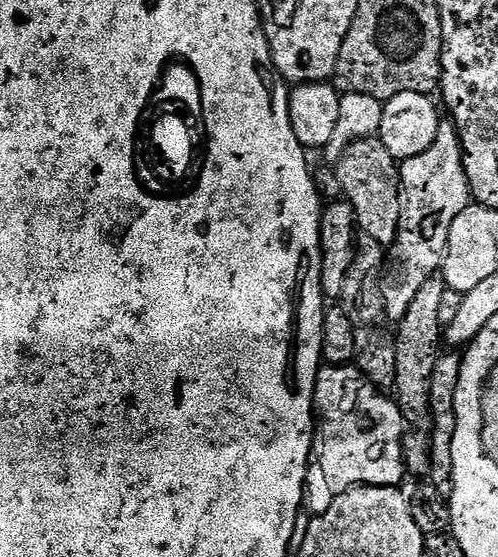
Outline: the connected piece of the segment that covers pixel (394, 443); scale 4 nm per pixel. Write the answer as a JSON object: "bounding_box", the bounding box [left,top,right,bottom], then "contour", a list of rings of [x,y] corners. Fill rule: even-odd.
{"bounding_box":[305,364,405,514],"contour":[[[324,364],[320,368],[315,380],[315,442],[311,444],[305,486],[305,505],[312,514],[329,511],[333,499],[357,485],[395,487],[405,477],[403,412],[398,401],[383,393],[354,364]]]}

